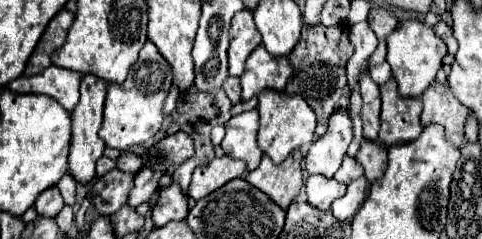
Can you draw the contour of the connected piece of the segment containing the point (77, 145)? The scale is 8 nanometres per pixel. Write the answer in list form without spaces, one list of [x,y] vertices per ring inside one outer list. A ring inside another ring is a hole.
[[[87,74],[81,80],[81,100],[71,112],[73,120],[73,140],[71,140],[71,154],[69,154],[69,172],[79,184],[87,184],[95,176],[95,162],[103,156],[105,142],[99,136],[101,128],[101,118],[103,118],[103,102],[105,102],[105,90],[107,82]]]

